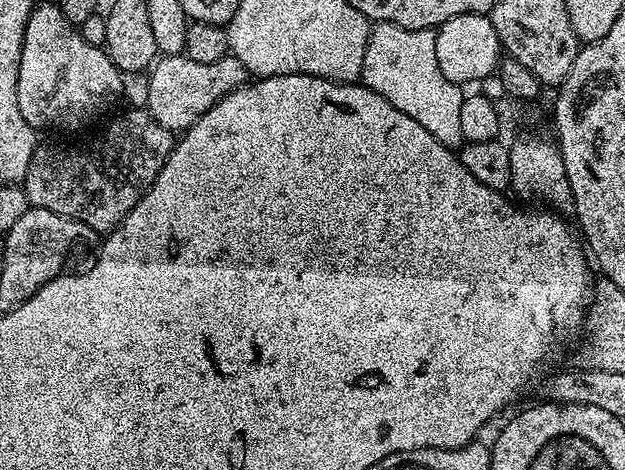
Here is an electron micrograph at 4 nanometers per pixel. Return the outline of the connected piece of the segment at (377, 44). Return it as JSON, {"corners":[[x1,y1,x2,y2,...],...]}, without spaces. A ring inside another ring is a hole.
{"corners":[[379,22,374,25,369,34,369,42,365,46,365,62,363,63,362,83,372,88,377,94,381,94,381,98,385,98,393,106,397,106,397,110,401,110,401,114,409,114,409,118,413,118,413,122,421,122,421,126,425,126,425,130,429,130,429,134,433,134,433,138,437,138,437,142,441,142,445,147,455,150,464,143,461,134,461,102,463,101,465,92,462,87,453,82,449,82,449,78,445,78,445,74,441,74,441,66,437,66,437,42,435,41,435,32,429,28,406,28,403,24,394,22]]}

